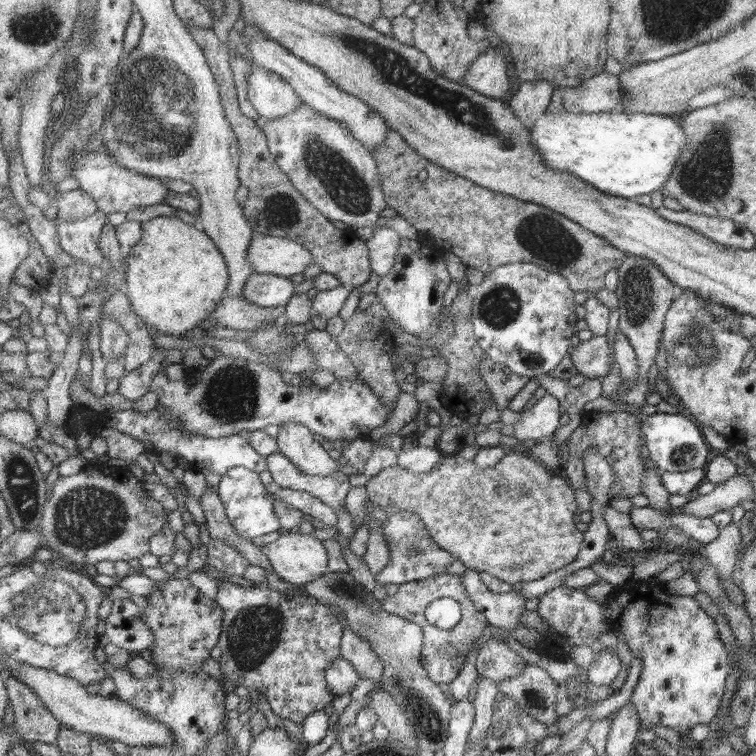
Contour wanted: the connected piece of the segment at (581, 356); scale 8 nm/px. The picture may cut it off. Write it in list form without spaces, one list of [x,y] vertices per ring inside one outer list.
[[[593,334],[589,340],[577,341],[570,356],[585,378],[602,378],[612,368],[612,347],[605,336]]]

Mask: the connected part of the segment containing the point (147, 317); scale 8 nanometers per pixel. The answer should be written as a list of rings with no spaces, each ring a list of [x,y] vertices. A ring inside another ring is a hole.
[[[160,216],[142,223],[142,239],[126,254],[125,295],[133,311],[162,334],[182,337],[184,330],[198,328],[211,318],[224,298],[228,284],[225,258],[217,245],[200,229],[177,216]]]

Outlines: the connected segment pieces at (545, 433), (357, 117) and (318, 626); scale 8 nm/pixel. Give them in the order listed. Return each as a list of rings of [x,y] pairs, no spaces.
[[[546,393],[528,411],[522,411],[521,419],[514,424],[518,440],[544,440],[560,427],[562,406],[559,400]]]
[[[261,33],[250,39],[247,48],[252,56],[251,61],[262,68],[266,67],[269,71],[279,74],[288,85],[293,88],[294,93],[302,99],[306,106],[313,107],[318,114],[325,115],[326,118],[344,122],[344,126],[348,126],[353,132],[354,138],[361,141],[362,146],[374,154],[374,150],[378,150],[382,146],[381,142],[386,140],[386,134],[389,133],[390,126],[386,124],[386,120],[374,111],[368,103],[362,102],[361,99],[354,97],[342,91],[336,83],[316,66],[312,66],[304,59],[298,58],[292,54],[281,43],[274,42],[273,39],[266,38]]]
[[[222,582],[221,592],[215,602],[224,612],[224,629],[218,647],[222,656],[218,661],[221,666],[223,680],[218,680],[226,691],[237,686],[247,689],[256,688],[264,692],[272,712],[282,720],[290,720],[298,725],[325,706],[332,704],[334,694],[329,687],[325,670],[333,661],[341,657],[342,624],[330,612],[331,608],[309,595],[298,594],[293,598],[282,592],[270,590],[266,584],[238,586],[234,583]]]

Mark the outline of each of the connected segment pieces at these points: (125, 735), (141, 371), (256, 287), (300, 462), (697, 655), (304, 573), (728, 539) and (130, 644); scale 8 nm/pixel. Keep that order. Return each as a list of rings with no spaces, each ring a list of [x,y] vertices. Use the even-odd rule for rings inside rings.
[[[16,663],[10,675],[29,686],[31,691],[40,698],[42,705],[64,727],[70,727],[72,730],[86,733],[89,736],[97,735],[119,740],[128,746],[174,746],[176,735],[170,727],[114,695],[104,697],[98,693],[90,694],[86,687],[74,678],[62,676],[51,670],[39,669],[26,663]]]
[[[154,346],[155,355],[148,362],[142,364],[136,370],[127,372],[122,376],[119,382],[118,392],[128,398],[128,400],[137,401],[141,399],[146,392],[150,390],[150,384],[157,374],[161,372],[162,361],[165,358],[166,349]]]
[[[256,272],[245,282],[245,299],[264,308],[284,308],[294,296],[295,286],[289,277]]]
[[[297,422],[281,425],[276,438],[279,452],[288,457],[308,476],[330,476],[343,472],[348,476],[356,475],[356,468],[345,466],[334,458],[314,439],[314,432]]]
[[[632,578],[618,588],[622,590],[614,590],[605,602],[596,602],[583,589],[562,586],[538,597],[531,606],[548,627],[552,627],[562,637],[568,637],[570,646],[597,647],[602,633],[612,631],[618,640],[623,640],[628,645],[634,657],[642,658],[640,676],[630,698],[642,730],[650,730],[652,725],[669,726],[677,731],[692,729],[698,724],[708,725],[718,715],[730,671],[729,653],[720,640],[714,619],[708,616],[693,597],[670,594],[654,578],[643,582]]]
[[[280,532],[276,541],[261,547],[283,581],[302,586],[326,574],[328,554],[320,540],[295,532]]]
[[[730,523],[726,527],[718,530],[717,537],[704,546],[704,555],[710,564],[713,565],[722,581],[731,581],[734,571],[736,571],[736,560],[738,546],[742,542],[742,534],[739,525]]]
[[[130,598],[113,600],[110,616],[104,622],[106,630],[102,640],[105,643],[133,655],[144,649],[149,650],[154,644],[154,637],[144,623],[144,610],[133,604]]]

